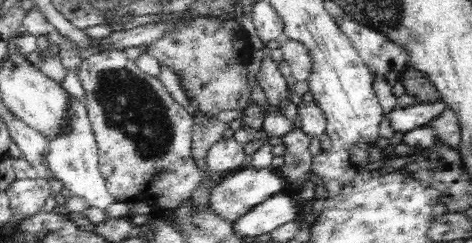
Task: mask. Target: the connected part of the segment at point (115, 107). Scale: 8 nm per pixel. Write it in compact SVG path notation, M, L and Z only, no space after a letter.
M123 50L96 53L76 69L87 94L87 117L97 142L99 169L110 196L115 202L144 202L156 209L176 210L182 206L206 176L191 155L193 118L190 113L175 101L159 78L142 72Z

